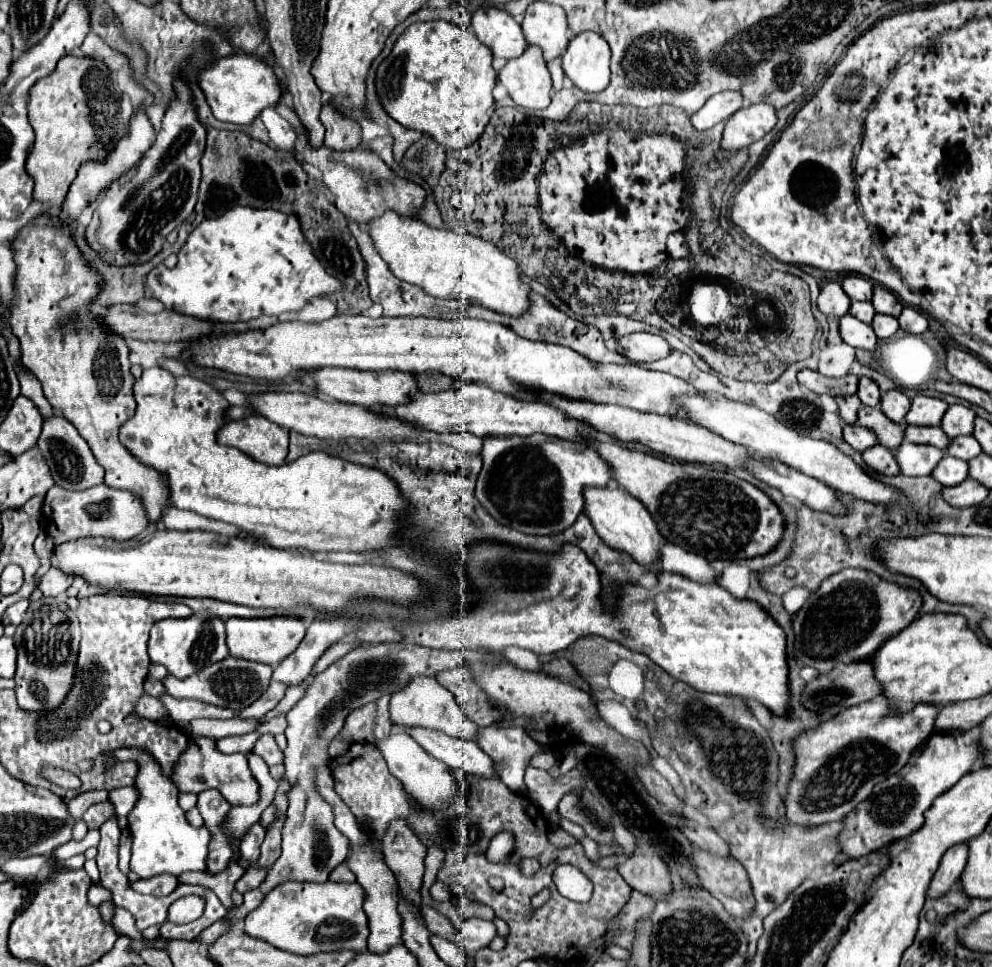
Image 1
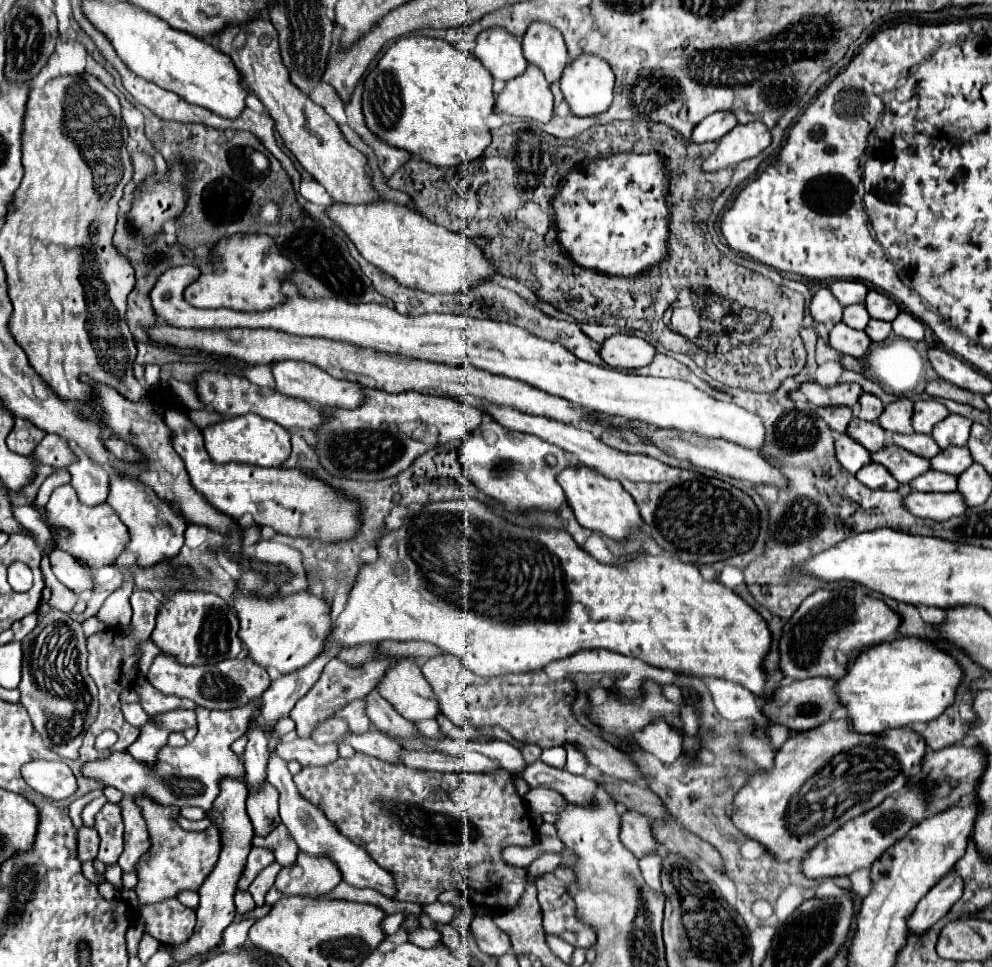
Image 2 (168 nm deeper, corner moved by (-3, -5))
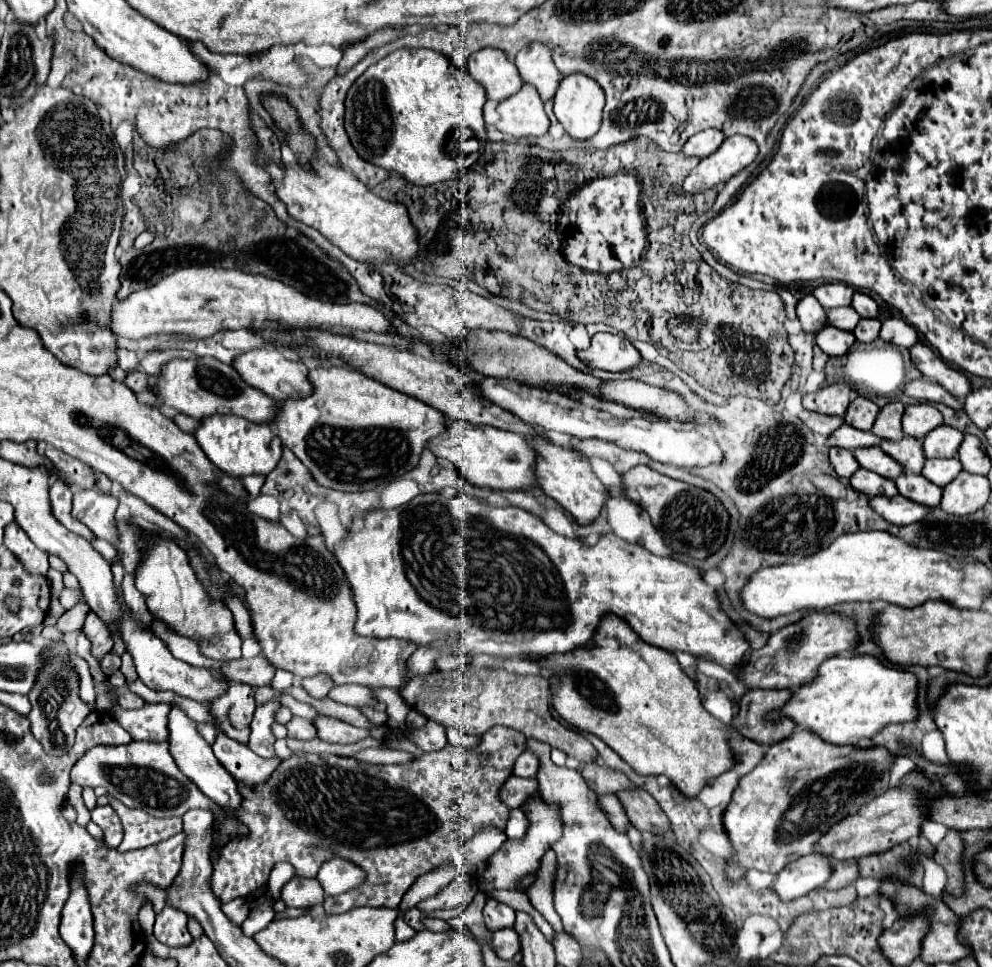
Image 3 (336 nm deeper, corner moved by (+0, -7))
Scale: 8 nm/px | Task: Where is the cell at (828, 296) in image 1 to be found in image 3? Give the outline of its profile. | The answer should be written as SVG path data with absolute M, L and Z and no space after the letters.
M805 295L797 303L797 315L803 329L809 333L817 333L827 325L827 311L821 307L821 303L817 303L817 299L813 299L813 295Z

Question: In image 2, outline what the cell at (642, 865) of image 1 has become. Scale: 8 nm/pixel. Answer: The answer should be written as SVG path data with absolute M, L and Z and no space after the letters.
M622 811L620 815L620 841L636 855L636 857L644 857L650 853L658 851L658 843L652 837L652 829L650 829L650 819L634 813L634 811Z

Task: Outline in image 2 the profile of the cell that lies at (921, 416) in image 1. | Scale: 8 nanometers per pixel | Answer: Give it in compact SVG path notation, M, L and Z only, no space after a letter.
M936 399L928 401L916 401L914 403L914 415L912 415L912 427L918 433L932 433L934 425L942 419L946 419L950 411Z

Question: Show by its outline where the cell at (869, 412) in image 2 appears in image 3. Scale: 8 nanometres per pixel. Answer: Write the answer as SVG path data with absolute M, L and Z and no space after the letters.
M857 395L845 413L845 423L853 425L857 429L863 429L863 431L871 431L877 411L879 411L879 407L871 399Z

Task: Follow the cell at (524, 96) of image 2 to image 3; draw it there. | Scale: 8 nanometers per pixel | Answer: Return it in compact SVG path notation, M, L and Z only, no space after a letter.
M523 83L515 95L503 99L497 105L497 113L501 117L497 129L513 135L515 139L529 135L541 137L549 129L549 119L543 111L543 99L537 95L537 89L529 87L527 83Z

